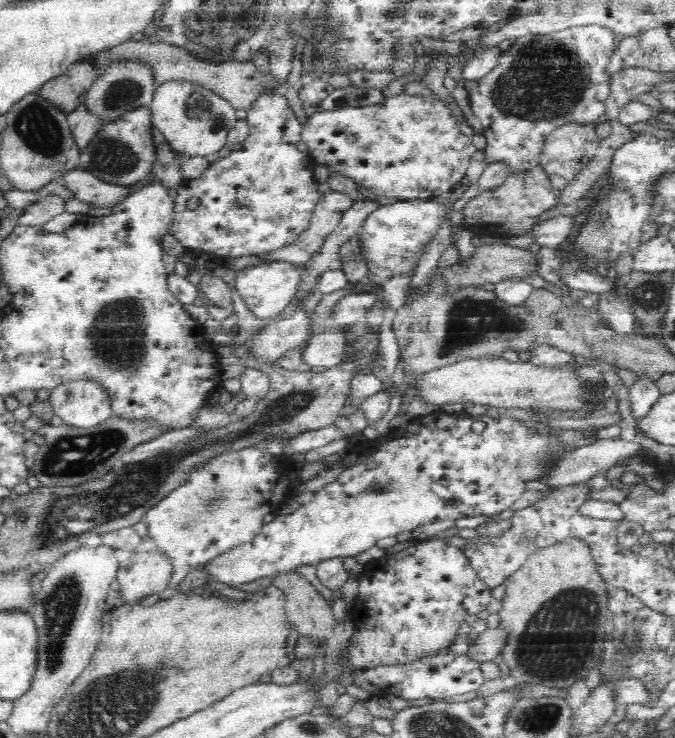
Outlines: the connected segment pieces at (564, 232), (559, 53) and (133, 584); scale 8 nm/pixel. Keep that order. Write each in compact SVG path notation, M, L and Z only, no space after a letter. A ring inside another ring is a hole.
M556 214L534 228L536 243L556 249L576 228L576 218L570 214Z
M596 23L570 26L546 34L526 33L510 41L499 63L468 88L472 116L482 124L482 134L487 140L486 163L502 159L510 161L510 172L526 171L539 164L543 143L555 128L567 122L593 123L594 117L604 114L603 100L610 92L610 77L603 70L618 41L614 29Z
M161 548L135 550L126 562L119 564L116 574L124 602L134 603L165 588L169 590L174 570L174 562Z

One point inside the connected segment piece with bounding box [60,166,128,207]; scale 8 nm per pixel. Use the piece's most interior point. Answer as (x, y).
(82, 184)

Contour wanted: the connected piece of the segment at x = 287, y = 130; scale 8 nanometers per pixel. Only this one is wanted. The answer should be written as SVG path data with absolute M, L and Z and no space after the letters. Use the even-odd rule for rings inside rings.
M273 93L258 98L252 108L247 110L246 120L250 125L248 138L232 147L227 157L210 163L198 178L188 179L186 184L176 188L176 214L169 235L173 235L186 252L206 251L232 257L253 255L290 244L309 228L322 195L318 191L319 183L314 179L316 164L308 153L298 150L303 124L290 109L286 98ZM190 200L196 200L198 206L188 208Z

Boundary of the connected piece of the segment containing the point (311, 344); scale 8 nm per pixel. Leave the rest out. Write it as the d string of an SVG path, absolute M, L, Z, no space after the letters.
M328 329L309 340L302 357L306 368L311 366L334 367L343 357L346 340L344 330Z

